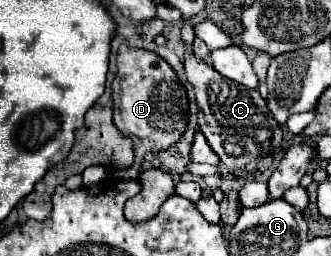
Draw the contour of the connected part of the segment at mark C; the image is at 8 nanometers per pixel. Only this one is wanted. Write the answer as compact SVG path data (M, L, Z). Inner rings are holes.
M191 51L185 53L185 73L195 89L195 99L199 107L197 125L211 149L227 167L227 171L235 177L247 179L269 169L273 161L273 151L283 141L283 133L277 121L267 111L267 103L259 95L259 91L223 79L211 65L207 65Z

